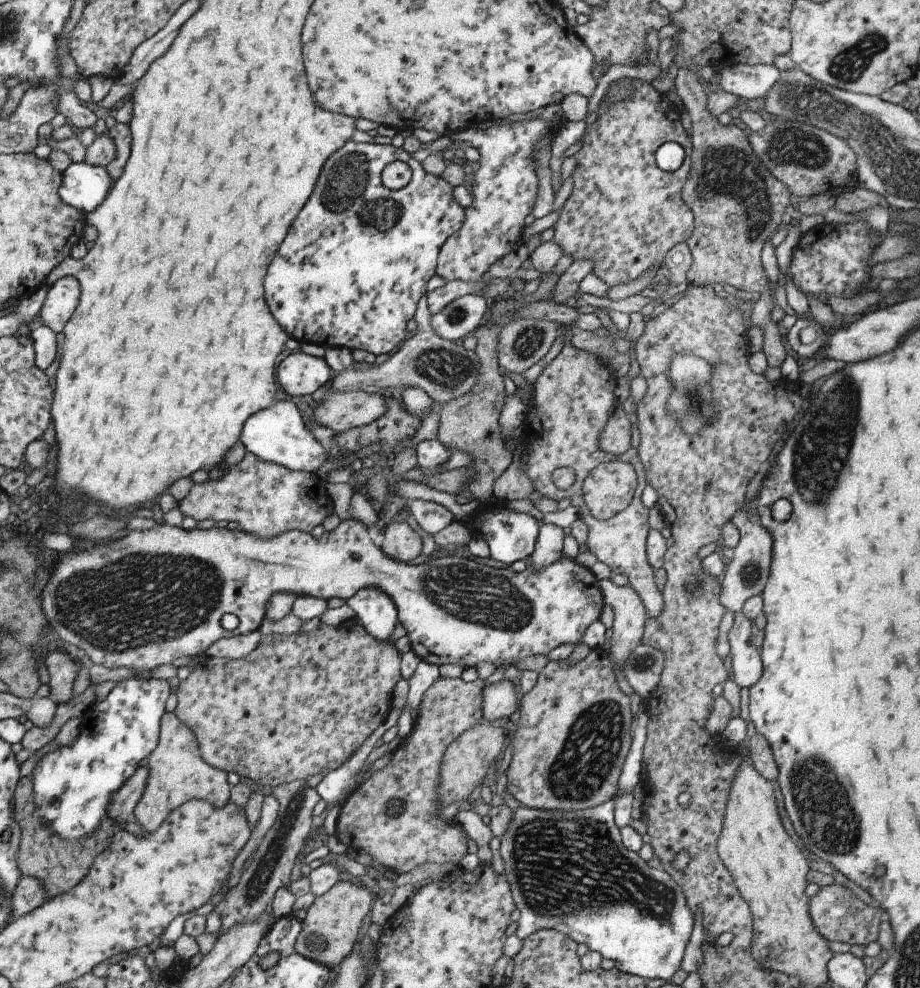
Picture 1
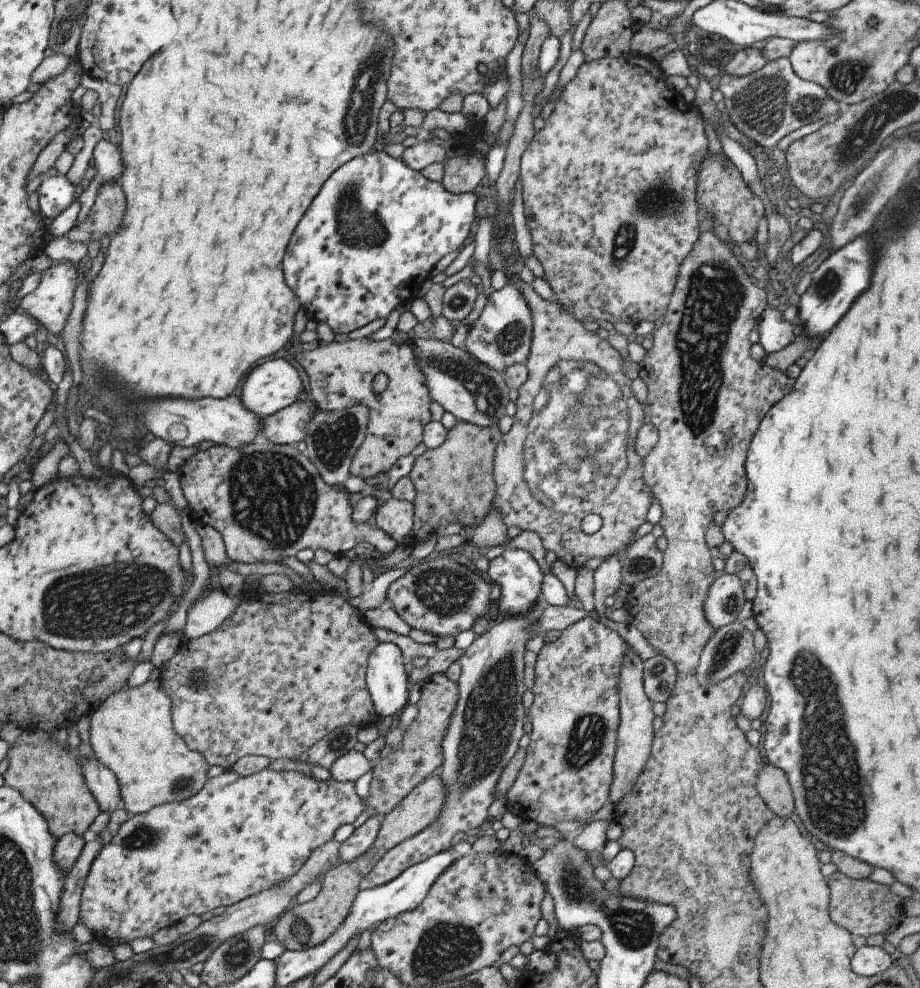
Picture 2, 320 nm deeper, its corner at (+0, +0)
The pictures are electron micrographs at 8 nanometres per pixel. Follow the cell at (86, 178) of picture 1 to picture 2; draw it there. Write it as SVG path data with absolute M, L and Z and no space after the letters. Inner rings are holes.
M63 174L45 176L37 188L40 214L44 218L55 219L73 202L75 187Z

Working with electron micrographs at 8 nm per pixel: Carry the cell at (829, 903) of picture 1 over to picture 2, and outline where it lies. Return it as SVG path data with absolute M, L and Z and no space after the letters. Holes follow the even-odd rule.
M837 871L830 875L826 884L829 890L829 919L851 935L864 938L883 935L904 918L901 899L891 894L889 886L885 884L871 882L869 879L846 878Z

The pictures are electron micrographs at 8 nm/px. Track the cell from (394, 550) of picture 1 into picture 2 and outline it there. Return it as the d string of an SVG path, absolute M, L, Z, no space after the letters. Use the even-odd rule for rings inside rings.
M390 499L380 503L372 522L397 544L409 536L413 526L413 515L414 506L411 502Z

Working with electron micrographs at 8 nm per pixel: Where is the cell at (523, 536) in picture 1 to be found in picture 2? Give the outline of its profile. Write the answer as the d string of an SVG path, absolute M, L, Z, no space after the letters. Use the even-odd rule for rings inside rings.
M502 548L503 554L489 561L487 576L501 588L501 595L495 601L493 607L493 621L507 616L519 616L529 610L529 604L535 604L540 597L542 584L542 570L537 566L532 556L525 550L516 548Z

